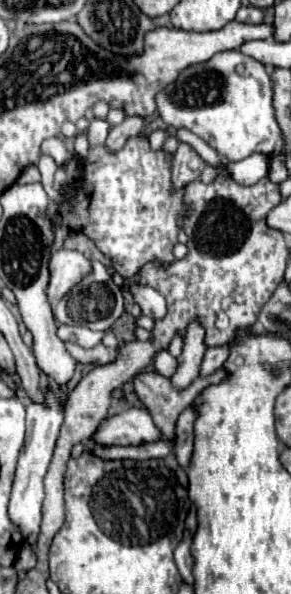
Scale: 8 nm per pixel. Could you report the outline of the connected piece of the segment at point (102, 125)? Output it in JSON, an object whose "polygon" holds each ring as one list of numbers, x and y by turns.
{"polygon":[[95,118,95,120,91,120,91,124,89,124,89,128,87,128,89,144,91,144,91,146,99,146,99,144,103,144,103,142,107,140,109,130,111,130,111,126,109,126,107,120,103,120,103,118]]}

